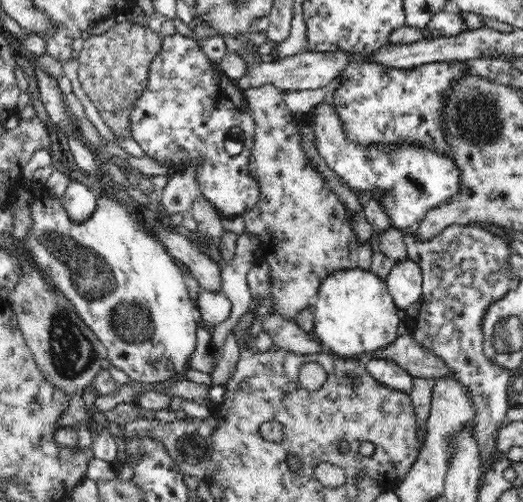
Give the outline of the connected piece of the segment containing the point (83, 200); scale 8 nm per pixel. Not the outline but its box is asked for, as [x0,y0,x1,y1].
[61,181,96,223]

